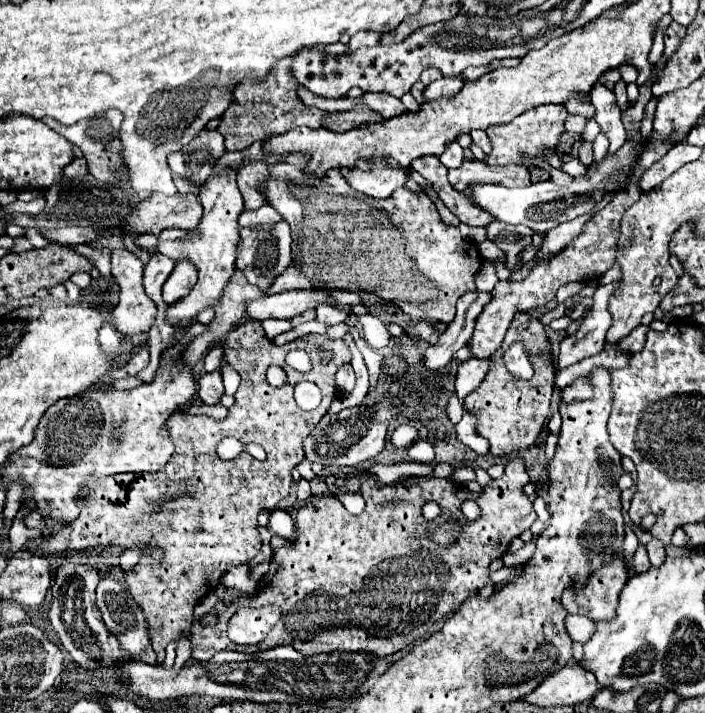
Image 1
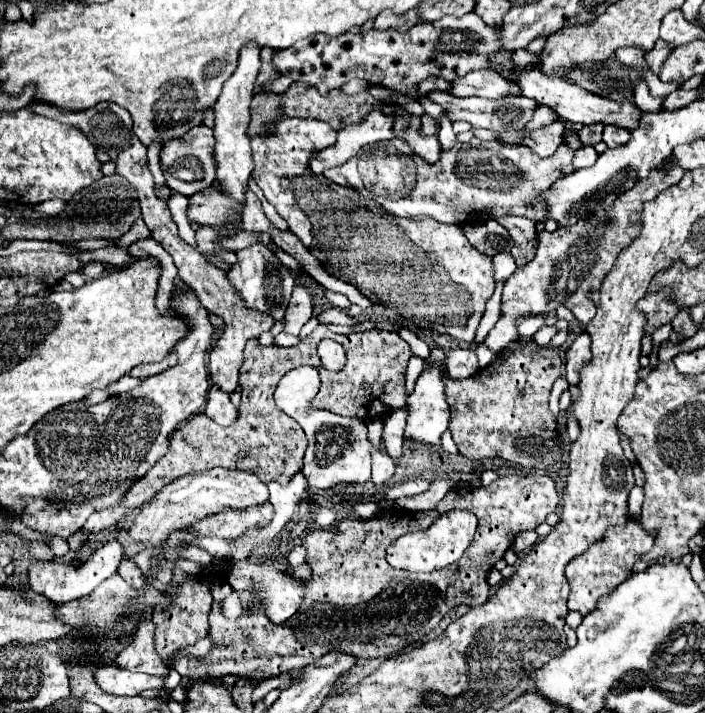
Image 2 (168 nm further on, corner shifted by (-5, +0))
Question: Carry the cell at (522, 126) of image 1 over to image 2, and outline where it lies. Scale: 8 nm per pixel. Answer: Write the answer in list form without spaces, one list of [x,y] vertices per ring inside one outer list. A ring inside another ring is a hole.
[[[540,105],[536,111],[534,111],[534,117],[530,119],[530,123],[524,127],[524,131],[534,131],[534,129],[540,129],[540,127],[546,127],[550,123],[556,121],[556,111],[550,109],[550,107],[544,107]]]

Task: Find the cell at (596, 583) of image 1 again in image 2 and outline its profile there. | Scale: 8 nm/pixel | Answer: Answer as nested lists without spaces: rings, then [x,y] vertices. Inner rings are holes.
[[[628,521],[626,527],[612,527],[606,531],[604,539],[590,547],[586,553],[576,557],[566,567],[566,579],[570,583],[570,597],[568,597],[568,609],[578,611],[586,615],[592,611],[600,597],[610,595],[622,581],[626,581],[632,575],[632,567],[636,561],[642,559],[652,549],[654,533],[646,533],[642,525]]]

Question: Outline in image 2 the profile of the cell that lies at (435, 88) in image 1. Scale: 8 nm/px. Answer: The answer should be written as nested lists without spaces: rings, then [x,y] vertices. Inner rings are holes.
[[[478,69],[478,71],[466,73],[464,77],[454,79],[450,83],[448,93],[454,97],[478,95],[486,99],[500,99],[508,95],[520,95],[520,89],[510,87],[510,83],[506,83],[506,79],[492,69]]]

